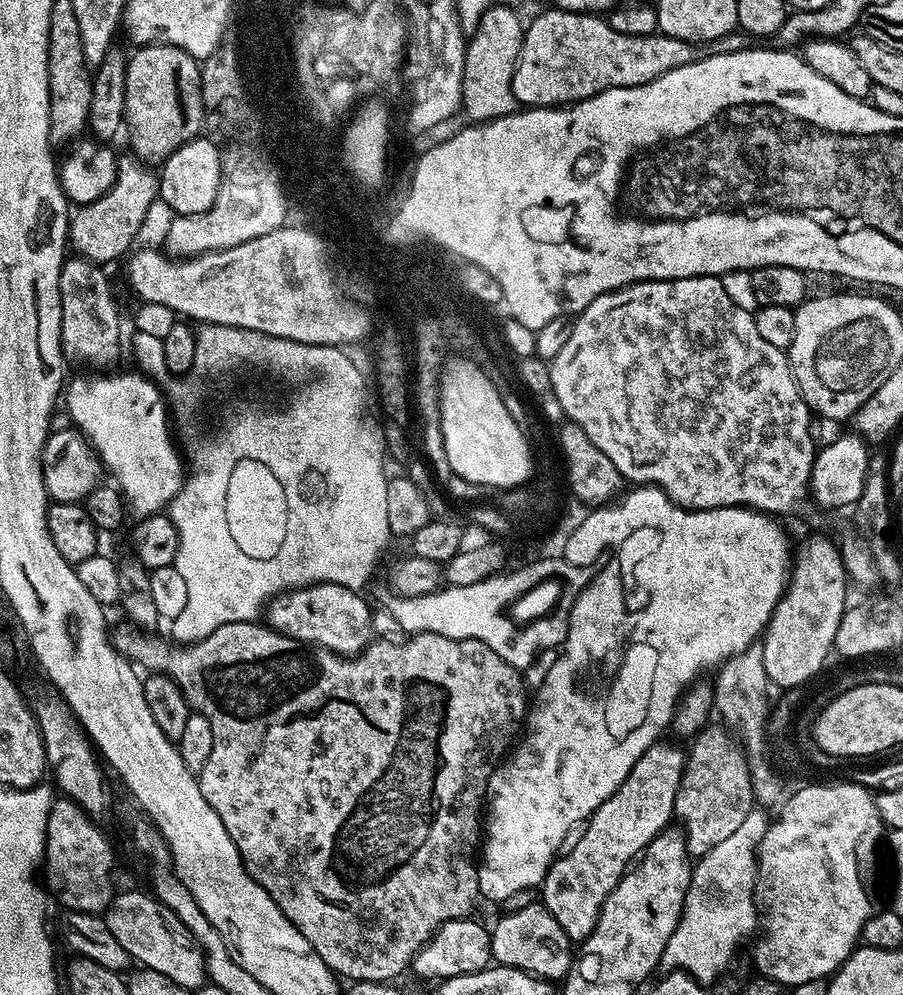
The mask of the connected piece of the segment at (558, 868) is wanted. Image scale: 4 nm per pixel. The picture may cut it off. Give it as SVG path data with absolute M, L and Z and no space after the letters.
M654 743L645 750L642 758L634 762L630 774L626 774L622 786L618 786L618 790L614 790L614 794L610 794L610 798L606 798L606 802L602 802L602 806L598 806L598 810L588 817L584 824L582 839L578 841L578 847L570 850L568 856L560 856L553 860L548 867L548 873L545 874L542 885L542 904L548 909L554 922L562 926L569 941L587 940L588 935L596 928L602 906L614 890L614 886L618 886L618 882L624 877L633 861L643 853L644 847L657 834L669 827L673 819L676 811L676 795L684 773L686 752L683 747L680 749L676 744L664 743Z

